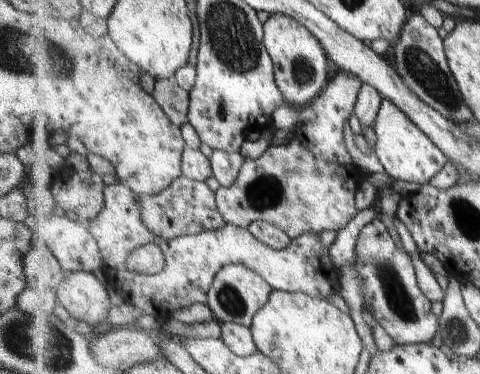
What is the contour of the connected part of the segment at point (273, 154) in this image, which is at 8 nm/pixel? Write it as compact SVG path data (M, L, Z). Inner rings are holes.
M337 75L311 107L317 118L311 124L299 124L288 144L273 145L257 160L246 159L237 182L229 188L220 186L216 191L216 201L227 223L250 228L255 221L265 221L281 227L292 239L307 233L321 234L326 230L339 232L357 216L355 194L359 190L362 172L353 164L353 156L345 144L345 122L356 109L356 100L363 82L359 76Z

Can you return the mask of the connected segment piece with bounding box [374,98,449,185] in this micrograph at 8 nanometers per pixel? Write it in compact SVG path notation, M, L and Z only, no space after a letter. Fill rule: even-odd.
M389 98L383 99L374 128L378 134L375 152L386 172L397 181L424 185L443 170L448 156Z

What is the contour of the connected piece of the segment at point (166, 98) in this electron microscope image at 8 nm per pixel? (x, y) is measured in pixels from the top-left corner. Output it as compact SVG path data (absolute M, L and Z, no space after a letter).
M174 78L156 81L152 95L171 118L173 124L182 127L189 121L190 92L187 92Z

